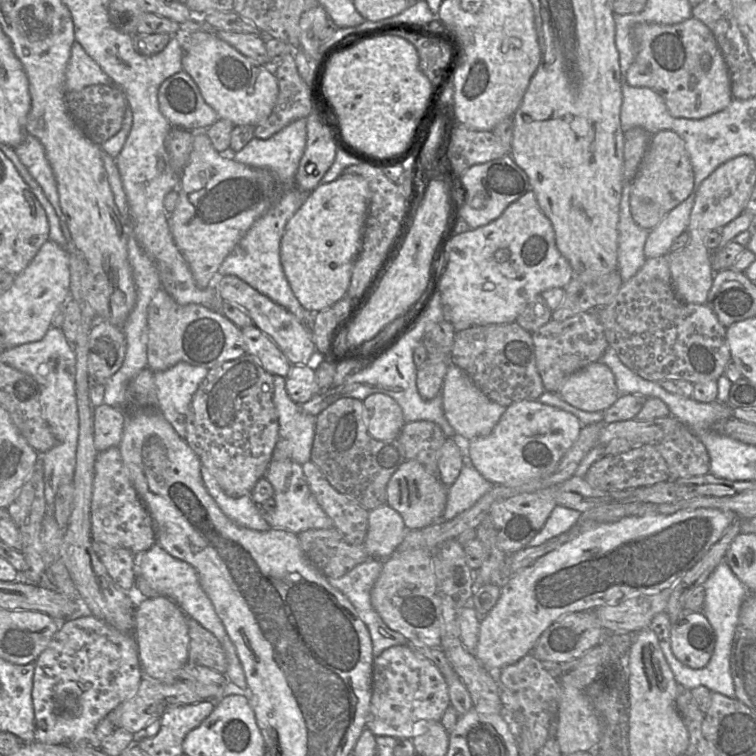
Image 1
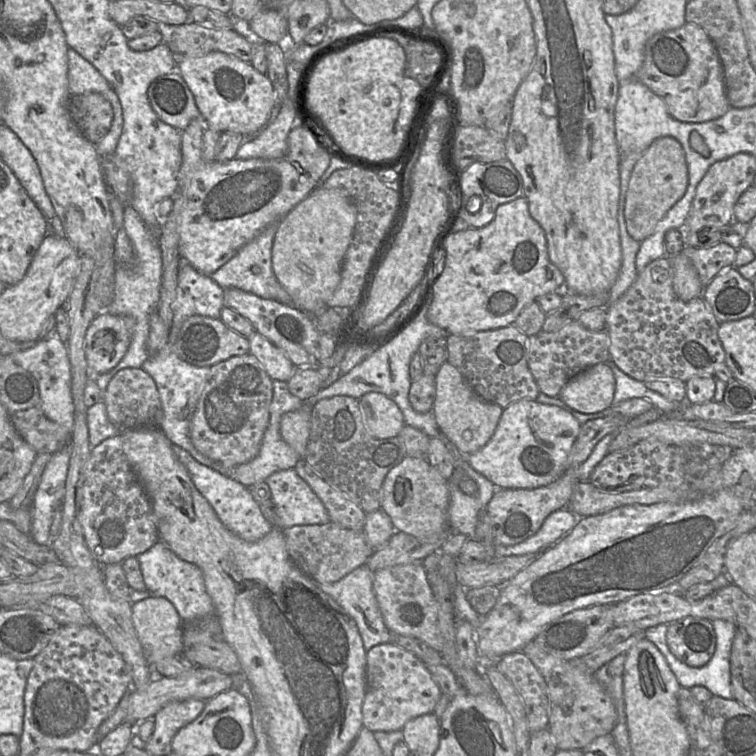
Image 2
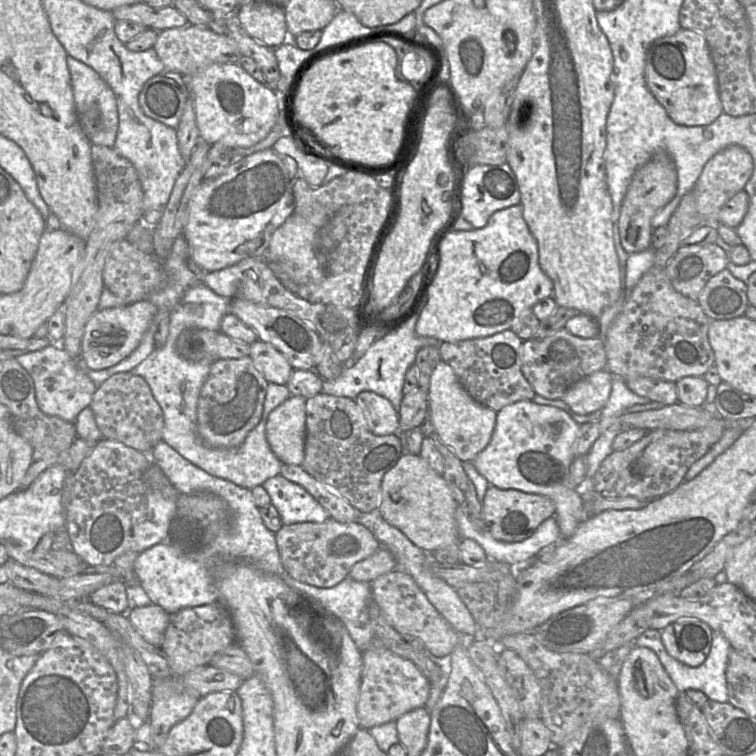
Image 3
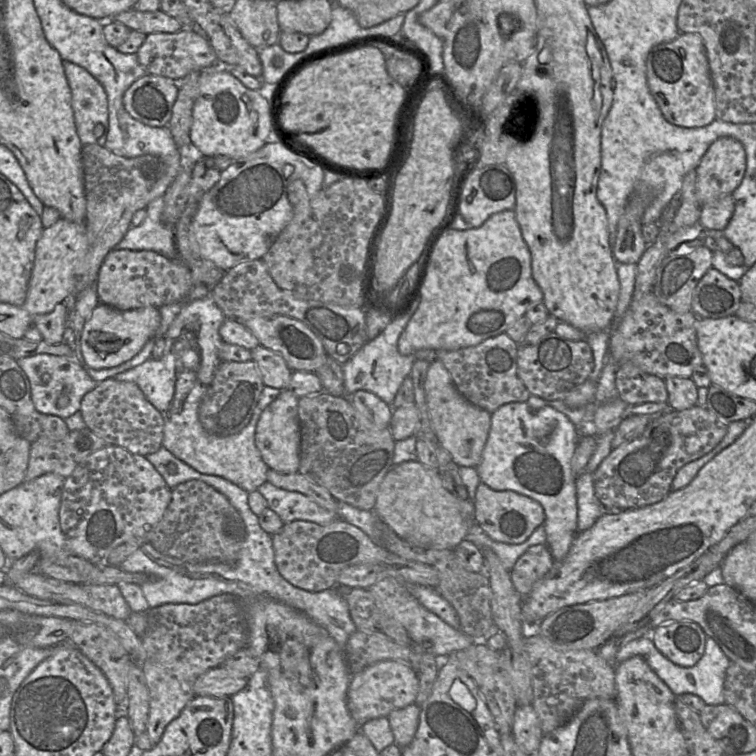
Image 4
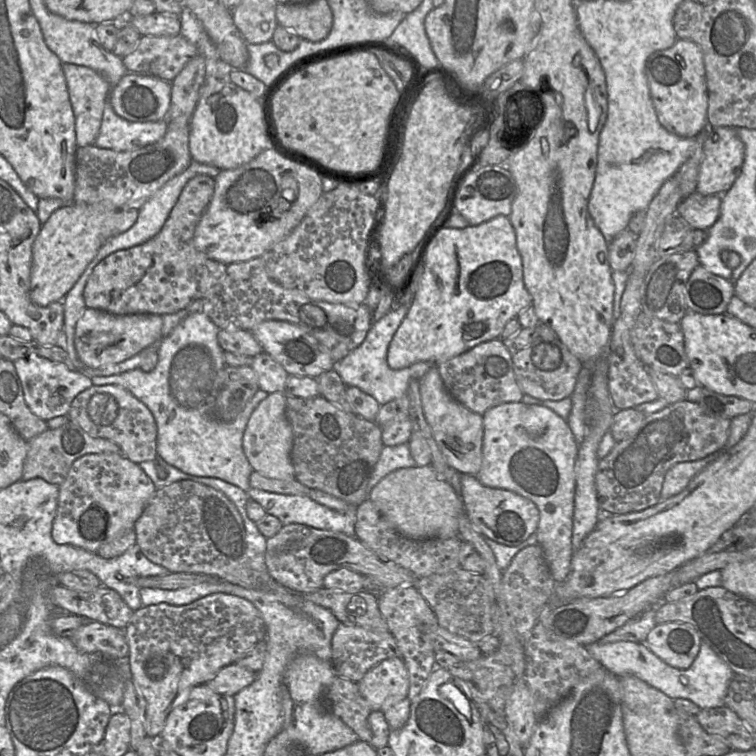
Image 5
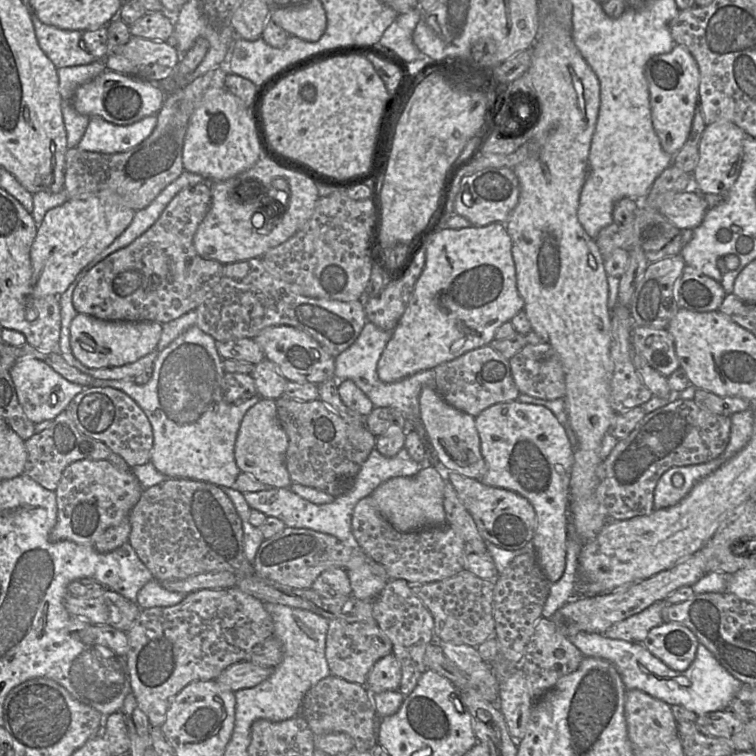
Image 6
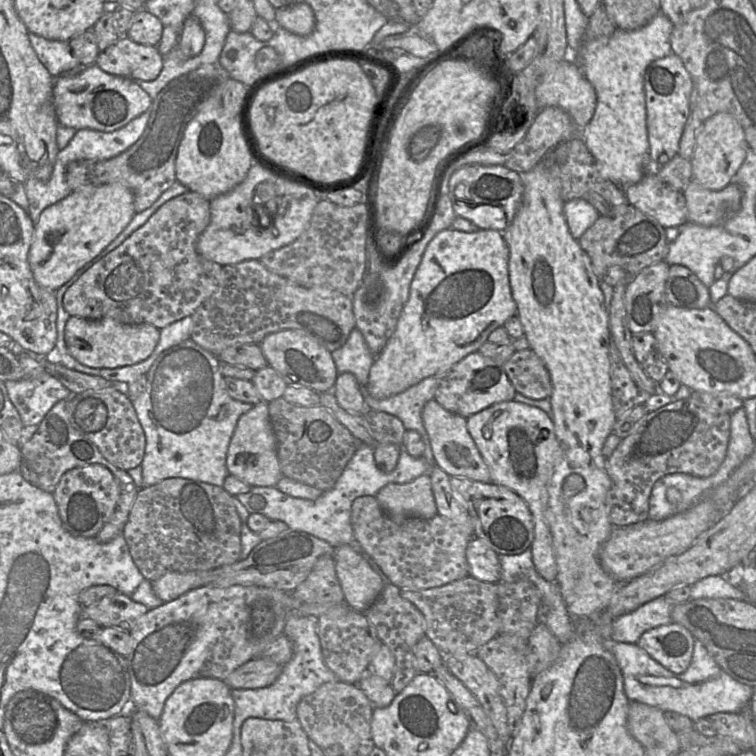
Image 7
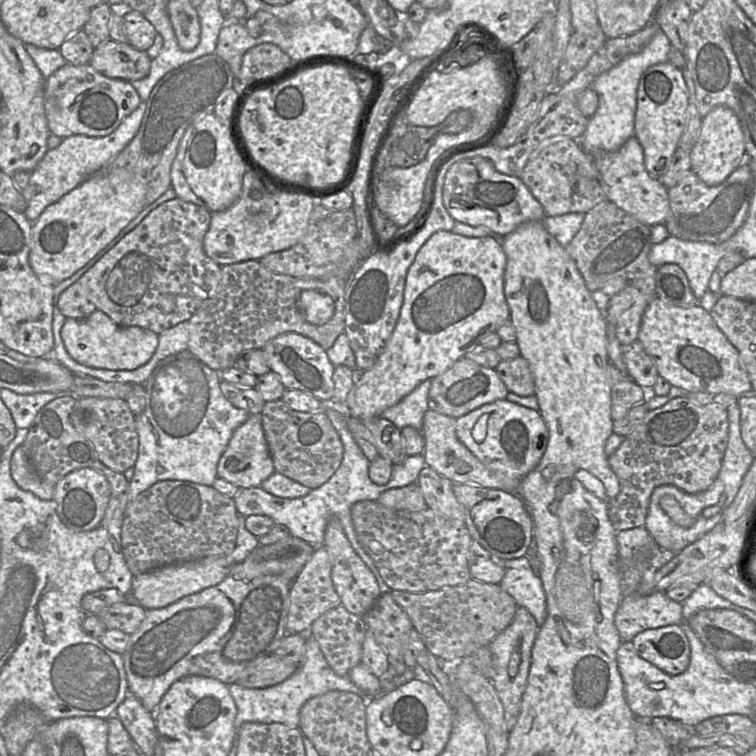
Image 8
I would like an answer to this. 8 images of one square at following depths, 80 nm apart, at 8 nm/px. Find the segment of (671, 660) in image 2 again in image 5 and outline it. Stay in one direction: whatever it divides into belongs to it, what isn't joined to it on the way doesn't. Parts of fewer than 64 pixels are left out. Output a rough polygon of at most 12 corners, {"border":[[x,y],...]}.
{"border":[[704,642],[688,669],[645,643],[585,647],[617,677],[635,676],[701,709],[725,706],[733,672]]}

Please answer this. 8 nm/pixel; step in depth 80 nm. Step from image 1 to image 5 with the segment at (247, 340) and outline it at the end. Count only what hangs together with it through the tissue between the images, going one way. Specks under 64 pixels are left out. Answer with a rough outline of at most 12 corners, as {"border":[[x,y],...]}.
{"border":[[268,353],[253,357],[260,390],[285,390],[289,374]]}

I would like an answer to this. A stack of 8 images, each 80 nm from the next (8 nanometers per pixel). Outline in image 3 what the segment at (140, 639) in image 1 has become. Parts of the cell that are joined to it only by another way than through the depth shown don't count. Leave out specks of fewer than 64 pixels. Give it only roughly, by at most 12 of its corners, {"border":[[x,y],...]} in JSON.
{"border":[[151,603],[127,617],[146,642],[161,647],[169,613]]}

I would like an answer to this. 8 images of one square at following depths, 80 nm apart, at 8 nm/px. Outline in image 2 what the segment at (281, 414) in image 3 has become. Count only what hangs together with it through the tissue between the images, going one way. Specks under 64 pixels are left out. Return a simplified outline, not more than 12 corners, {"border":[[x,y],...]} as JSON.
{"border":[[309,402],[285,413],[281,438],[303,460],[310,433]]}

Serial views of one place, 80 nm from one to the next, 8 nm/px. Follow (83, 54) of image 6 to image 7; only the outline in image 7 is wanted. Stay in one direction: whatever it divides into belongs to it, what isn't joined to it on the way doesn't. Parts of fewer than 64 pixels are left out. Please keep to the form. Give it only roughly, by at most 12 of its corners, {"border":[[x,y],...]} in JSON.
{"border":[[31,33],[29,41],[54,78],[80,65],[68,41]]}

